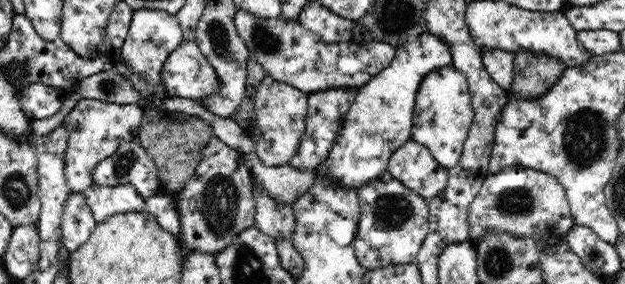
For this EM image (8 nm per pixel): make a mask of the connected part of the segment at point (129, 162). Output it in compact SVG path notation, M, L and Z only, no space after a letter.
M138 140L123 144L93 171L95 186L113 187L126 183L133 184L145 199L163 190L153 158L147 155Z

